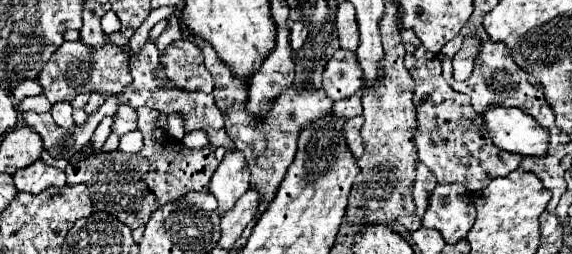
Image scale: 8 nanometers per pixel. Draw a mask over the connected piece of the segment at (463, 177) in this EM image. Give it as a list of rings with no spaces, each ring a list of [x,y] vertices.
[[[401,30],[403,44],[407,48],[405,66],[415,80],[413,104],[417,108],[417,136],[415,144],[419,160],[437,176],[441,184],[463,184],[469,192],[483,190],[493,178],[513,172],[523,156],[501,152],[487,136],[479,136],[483,118],[473,110],[469,96],[457,94],[441,76],[441,60],[425,50],[413,30]]]

